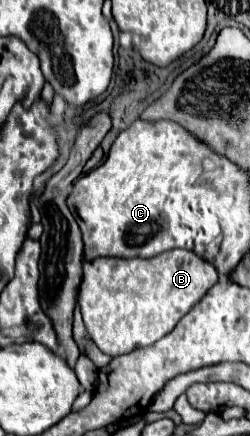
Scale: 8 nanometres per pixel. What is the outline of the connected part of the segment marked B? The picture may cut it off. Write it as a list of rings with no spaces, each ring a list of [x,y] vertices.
[[[166,250],[164,254],[152,258],[114,258],[100,256],[84,262],[84,280],[80,286],[80,308],[86,330],[94,344],[110,356],[128,354],[134,348],[150,346],[164,338],[180,322],[184,314],[216,284],[216,268],[190,250]]]

